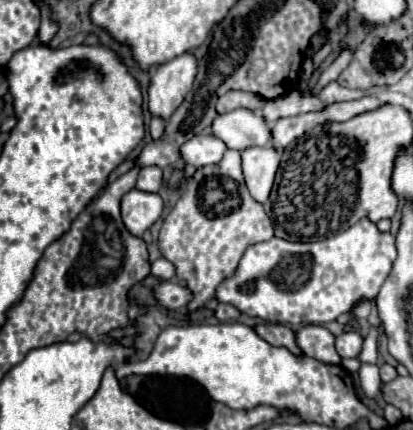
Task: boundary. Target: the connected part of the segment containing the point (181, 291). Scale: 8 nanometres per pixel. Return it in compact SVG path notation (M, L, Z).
M169 280L161 282L157 288L153 288L153 294L155 294L155 300L161 306L169 308L169 310L185 306L189 302L189 298L191 298L191 292L187 288L179 286L175 282L169 282Z

